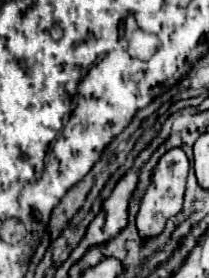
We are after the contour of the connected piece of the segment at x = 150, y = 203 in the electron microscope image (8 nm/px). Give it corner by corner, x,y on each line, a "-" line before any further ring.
170,148
156,164
152,170
152,180
140,200
140,210
136,214
136,226
140,236
154,236
160,234
166,220
170,216
176,216
182,208
182,196
184,196
184,184
186,184
186,174
188,174
188,158
182,148

